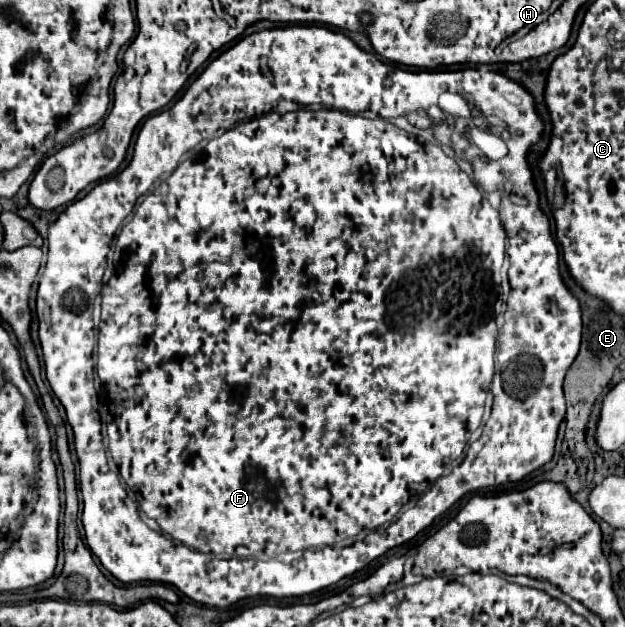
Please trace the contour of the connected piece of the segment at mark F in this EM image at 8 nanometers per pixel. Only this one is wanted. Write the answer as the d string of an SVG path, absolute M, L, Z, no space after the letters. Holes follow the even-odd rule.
M301 25L267 29L267 31L259 31L259 33L253 33L253 35L243 37L241 41L237 41L235 45L231 45L227 51L223 51L217 59L213 59L213 61L207 65L207 69L205 69L205 71L203 71L203 73L201 73L201 75L199 75L199 77L187 87L187 91L181 95L181 99L179 99L171 109L167 109L167 111L163 111L163 113L157 113L157 115L153 115L151 119L147 119L147 121L143 123L143 127L139 129L139 137L137 137L137 143L135 143L135 151L133 151L133 159L131 159L131 163L129 163L121 173L117 173L115 177L111 177L111 179L101 181L99 185L95 185L95 187L93 187L83 199L73 201L73 203L71 203L71 205L69 205L69 207L57 217L57 221L51 225L49 235L47 235L49 257L47 257L47 265L45 265L43 277L41 277L41 281L39 281L39 289L37 289L37 307L35 307L35 311L37 311L37 319L39 319L39 343L41 343L41 351L43 351L43 361L45 361L47 381L49 381L49 385L51 385L55 397L57 397L57 399L61 401L61 405L65 407L67 421L69 421L69 425L71 425L71 429L73 429L73 435L75 435L75 451L77 451L77 459L79 459L79 487L81 487L81 495L83 495L83 517L81 517L81 519L83 519L83 527L85 527L85 533L87 533L87 545L89 545L89 549L93 551L93 555L97 555L97 559L101 561L101 565L103 565L103 567L105 567L115 579L119 579L121 583L153 581L153 583L175 585L181 593L185 593L185 595L187 595L189 599L193 599L195 603L215 608L228 608L229 605L237 603L239 599L257 597L257 595L271 595L271 597L301 597L301 595L309 595L309 593L315 593L315 591L319 591L319 589L325 589L325 587L337 583L339 579L343 579L343 577L347 577L347 575L353 575L355 571L363 569L365 565L369 565L373 559L377 559L379 555L383 555L383 553L389 551L391 547L397 547L397 545L401 545L401 543L413 539L419 531L423 531L425 527L429 527L429 525L433 523L435 517L439 517L443 511L447 511L447 509L449 509L455 501L459 501L465 493L475 491L475 489L483 489L483 487L491 487L491 485L501 485L501 483L507 483L507 481L521 481L525 475L529 475L531 471L535 471L535 469L539 469L541 465L545 465L547 461L551 461L551 457L553 457L553 449L555 449L555 439L557 439L557 429L559 429L559 425L561 425L561 421L563 421L563 417L565 417L563 377L565 377L567 369L571 367L573 359L575 359L577 353L579 353L583 321L581 321L581 307L579 307L579 301L577 301L577 297L575 297L573 293L569 293L569 289L567 289L567 285L563 283L563 277L561 277L561 273L559 273L559 249L557 249L557 243L553 241L553 235L551 235L551 223L549 223L547 215L545 215L545 213L541 211L541 207L539 207L537 191L533 193L533 189L531 189L531 187L533 187L533 177L531 177L531 171L529 171L531 167L529 167L529 161L527 161L527 151L531 151L531 147L537 145L537 143L541 141L543 125L545 125L545 123L543 123L543 119L539 117L539 113L537 113L537 109L535 109L535 101L533 101L531 93L529 93L525 87L521 87L517 81L505 77L503 73L495 73L495 71L491 71L487 65L473 65L473 67L465 67L465 69L459 69L459 71L419 71L419 73L403 71L403 69L395 69L395 67L389 67L389 65L381 63L377 55L359 49L359 47L357 47L349 37L345 37L343 33L335 33L335 31L327 29L327 27L301 27ZM445 89L459 89L459 93L463 93L465 97L471 97L471 103L475 103L475 107L479 107L483 115L497 115L497 117L501 117L501 119L507 123L507 129L509 129L509 133L511 133L511 139L507 141L509 153L507 153L503 159L489 159L489 157L487 157L487 155L485 155L475 143L469 141L469 139L466 144L469 148L460 149L461 151L459 151L459 146L453 146L451 139L446 139L444 138L444 135L442 136L439 133L433 133L436 144L438 145L421 145L421 143L417 143L415 137L411 137L407 131L403 131L403 129L399 129L399 127L393 127L393 123L389 123L387 119L383 119L383 117L398 118L401 117L401 115L405 115L404 117L408 116L406 117L408 122L414 127L423 130L433 129L434 122L427 114L427 107L433 105L433 103L437 101L437 97L439 97ZM279 99L295 101L295 103L299 103L299 105L319 103L319 105L327 105L327 107L333 107L333 109L339 109L339 111L333 111L333 109L317 109L317 111L311 111L311 109L303 107L303 109L299 109L299 111L285 113L285 115L279 115L279 113L275 113L275 111L269 113L269 109L273 109L273 107L277 105ZM363 111L373 111L373 113L377 113L379 117L373 117L373 119L371 119L371 117L357 115L357 113L363 113ZM187 139L197 139L197 141L195 141L193 147L187 147ZM439 145L450 145L455 153L455 158L458 161L460 169L457 167L455 159L449 159L449 157L441 151ZM265 171L269 173L269 183L275 181L275 185L269 187L269 191L267 191L267 187L265 187ZM507 175L511 177L511 181L509 181L509 183L505 185L505 189L503 189L501 188L503 187L503 179L505 179ZM503 227L505 227L505 233L507 233L505 245L506 255L503 253ZM105 257L106 263L109 259L113 262L115 271L113 271L111 279L107 281L107 285L101 289L101 285L104 286L104 281L106 279L103 277L103 273L104 276L107 273L105 270ZM99 291L101 291L103 303L101 303L101 325L99 325L99 341L97 341L97 345L99 345L97 373L99 373L101 383L105 385L105 423L107 423L109 453L111 453L111 457L113 457L113 461L115 461L119 473L135 473L135 479L125 479L125 485L131 489L131 493L135 493L135 499L127 495L127 489L123 487L119 475L113 473L113 471L109 471L106 448L101 433L101 421L99 421L99 411L97 411L101 401L95 388L95 383L93 383L93 347L95 347L95 331L93 331L93 301L95 301L95 295L97 295ZM497 295L502 297L505 304L507 302L507 311L505 311L505 323L503 323L503 327L501 327L501 339L499 339L499 345L496 343L495 355L495 341L498 341L497 325L495 325L495 297L497 297ZM488 391L493 393L495 401L493 401L491 417L489 417L487 421L483 421L483 405L485 405L485 395L487 395ZM411 497L415 497L415 505L413 505L413 509L407 509L407 511L405 511L395 523L391 523L383 533L370 533L379 529L381 525L393 521L393 517L401 511L401 507L403 507L405 503L409 503ZM139 507L147 513L147 517L151 517L151 519L155 519L155 521L159 523L161 531L153 531L153 529L149 529L149 527L141 521L141 517L139 517ZM221 553L229 553L229 555L233 555L233 557L223 559L223 557L219 557Z

